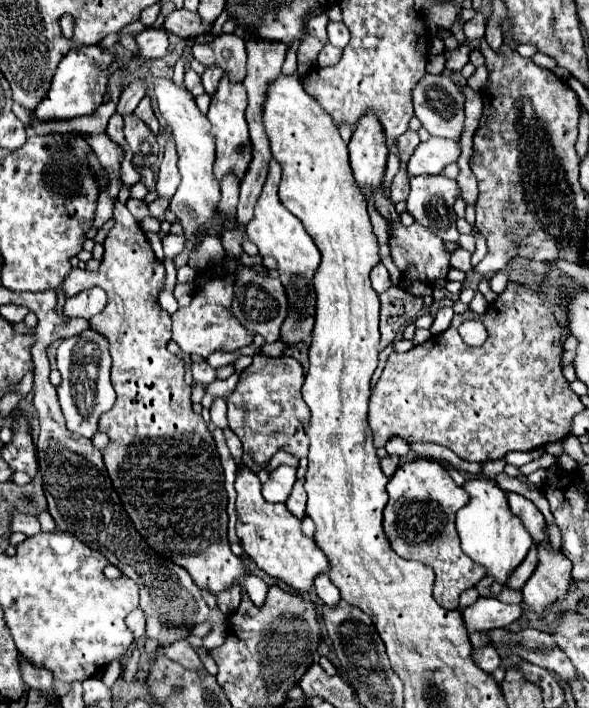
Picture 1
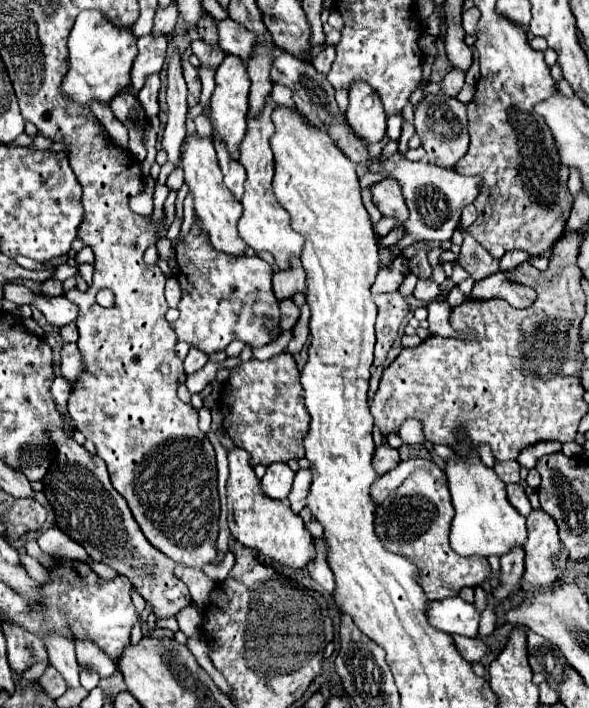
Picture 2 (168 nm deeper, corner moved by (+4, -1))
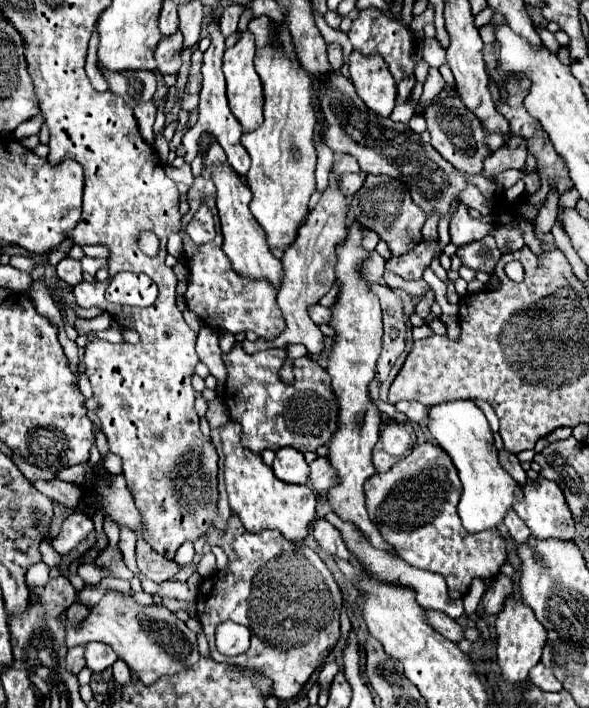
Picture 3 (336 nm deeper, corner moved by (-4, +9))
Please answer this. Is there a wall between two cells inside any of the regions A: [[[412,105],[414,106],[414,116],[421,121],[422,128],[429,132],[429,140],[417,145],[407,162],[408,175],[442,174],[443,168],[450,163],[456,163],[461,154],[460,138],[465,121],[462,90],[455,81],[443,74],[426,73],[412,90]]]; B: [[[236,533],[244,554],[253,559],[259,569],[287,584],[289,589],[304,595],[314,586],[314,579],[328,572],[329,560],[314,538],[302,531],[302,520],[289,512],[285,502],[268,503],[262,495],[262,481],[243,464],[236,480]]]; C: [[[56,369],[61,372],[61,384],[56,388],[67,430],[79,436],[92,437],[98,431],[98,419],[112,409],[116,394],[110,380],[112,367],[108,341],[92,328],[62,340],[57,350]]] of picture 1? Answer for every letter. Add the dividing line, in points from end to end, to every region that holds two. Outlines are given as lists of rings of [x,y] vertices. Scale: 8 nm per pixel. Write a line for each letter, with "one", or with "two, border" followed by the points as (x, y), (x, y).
A: two, border (429, 136), (442, 136), (459, 142)
B: one
C: one

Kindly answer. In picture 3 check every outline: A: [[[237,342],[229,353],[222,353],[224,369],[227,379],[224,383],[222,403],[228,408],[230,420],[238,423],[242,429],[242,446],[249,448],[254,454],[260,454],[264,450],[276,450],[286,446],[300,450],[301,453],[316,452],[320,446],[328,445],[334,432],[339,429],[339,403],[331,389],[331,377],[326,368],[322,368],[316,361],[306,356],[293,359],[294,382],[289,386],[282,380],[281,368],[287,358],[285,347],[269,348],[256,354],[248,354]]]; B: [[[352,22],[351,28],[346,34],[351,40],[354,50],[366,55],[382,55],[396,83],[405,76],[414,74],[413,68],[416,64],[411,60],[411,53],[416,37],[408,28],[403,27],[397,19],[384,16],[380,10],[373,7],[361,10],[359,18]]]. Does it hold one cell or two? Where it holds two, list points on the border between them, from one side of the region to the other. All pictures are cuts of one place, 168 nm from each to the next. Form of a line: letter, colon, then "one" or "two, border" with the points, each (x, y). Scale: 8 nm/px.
A: one
B: one

